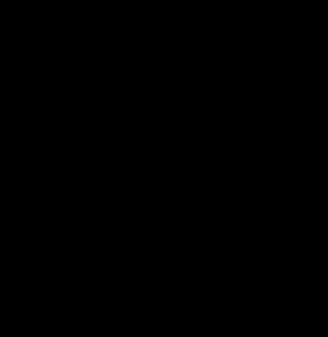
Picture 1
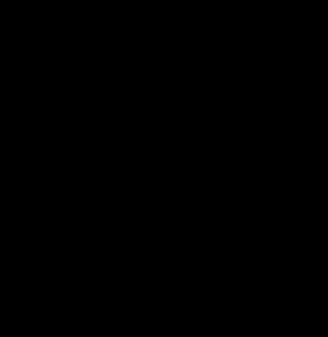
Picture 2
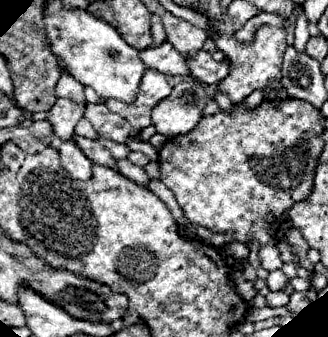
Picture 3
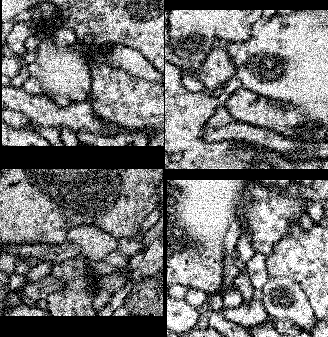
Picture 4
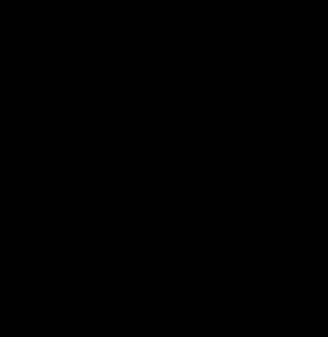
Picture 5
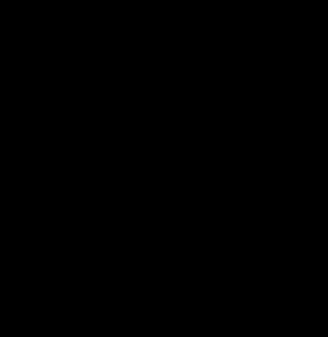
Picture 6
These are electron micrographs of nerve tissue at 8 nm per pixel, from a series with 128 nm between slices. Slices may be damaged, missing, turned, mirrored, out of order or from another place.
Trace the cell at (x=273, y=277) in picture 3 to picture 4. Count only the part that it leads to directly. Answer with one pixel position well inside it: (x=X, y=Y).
(x=10, y=67)

